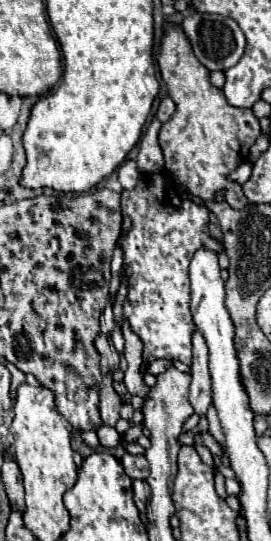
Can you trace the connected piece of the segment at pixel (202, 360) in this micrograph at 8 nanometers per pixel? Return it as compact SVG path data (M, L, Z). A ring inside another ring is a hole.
M199 331L193 333L193 363L191 363L189 401L193 405L193 411L200 416L205 416L207 407L211 405L211 379L209 379L209 365L207 365L207 345L203 345L203 337L199 337Z

